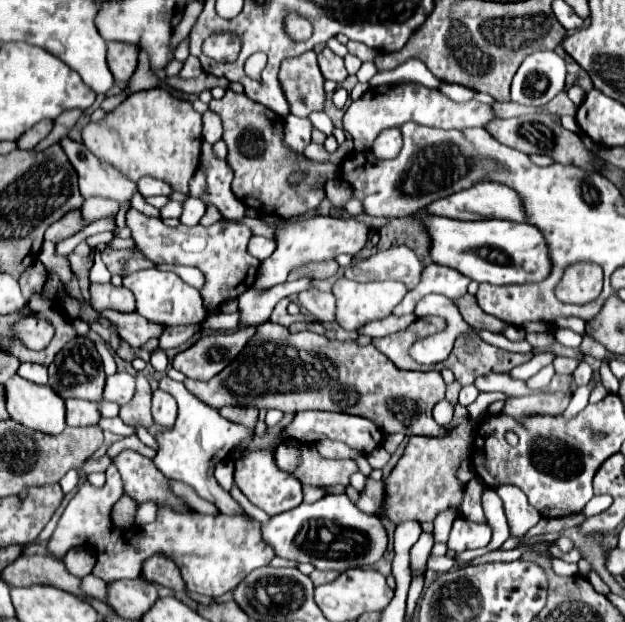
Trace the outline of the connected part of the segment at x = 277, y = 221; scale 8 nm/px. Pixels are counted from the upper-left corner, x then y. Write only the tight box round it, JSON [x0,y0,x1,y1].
[254,216,370,292]

